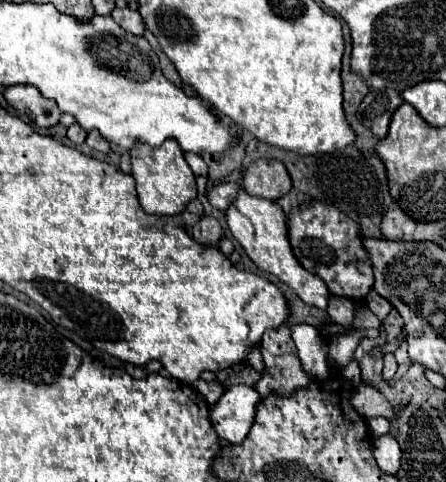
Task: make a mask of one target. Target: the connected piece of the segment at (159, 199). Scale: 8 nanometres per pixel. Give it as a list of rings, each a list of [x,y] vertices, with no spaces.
[[[173,138],[157,146],[157,150],[153,150],[153,146],[137,146],[137,150],[129,150],[129,154],[131,154],[133,176],[137,180],[139,202],[145,212],[173,216],[179,214],[191,198],[197,196],[195,176],[181,154],[181,148],[177,146],[177,142],[173,142]]]

